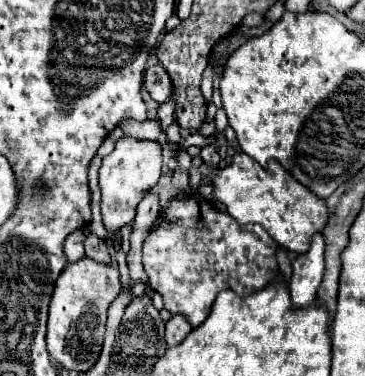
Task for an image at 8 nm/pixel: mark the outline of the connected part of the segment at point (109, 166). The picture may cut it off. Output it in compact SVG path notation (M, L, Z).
M120 137L114 145L114 151L102 159L100 165L100 189L102 189L102 219L108 231L118 231L128 225L134 215L138 203L144 195L158 183L162 173L162 147L158 141Z

